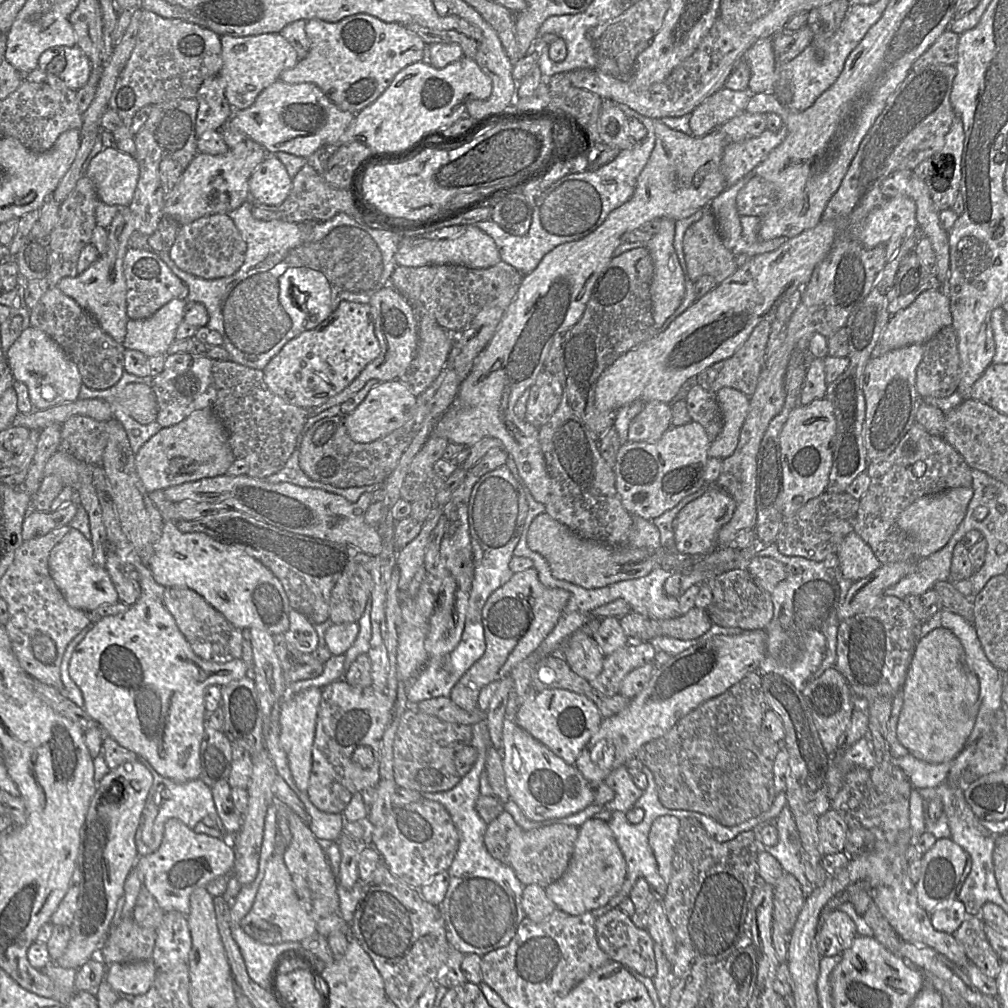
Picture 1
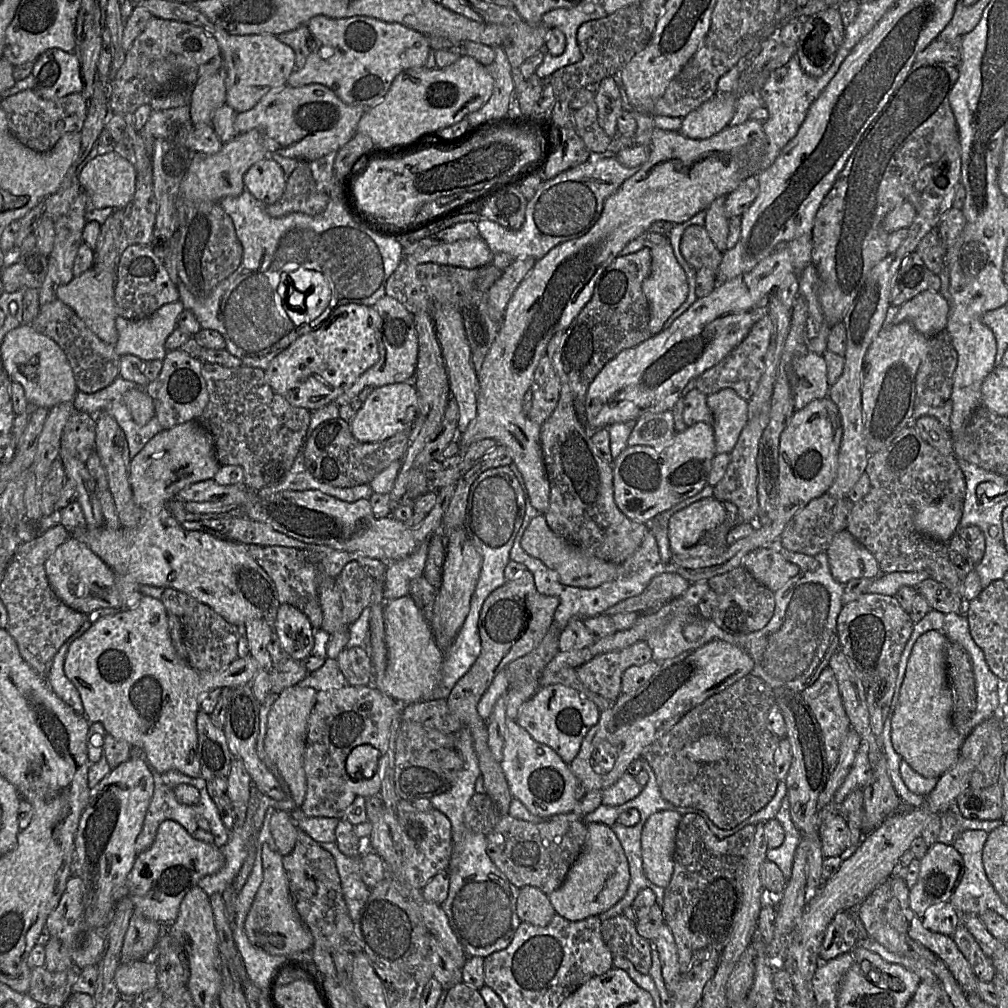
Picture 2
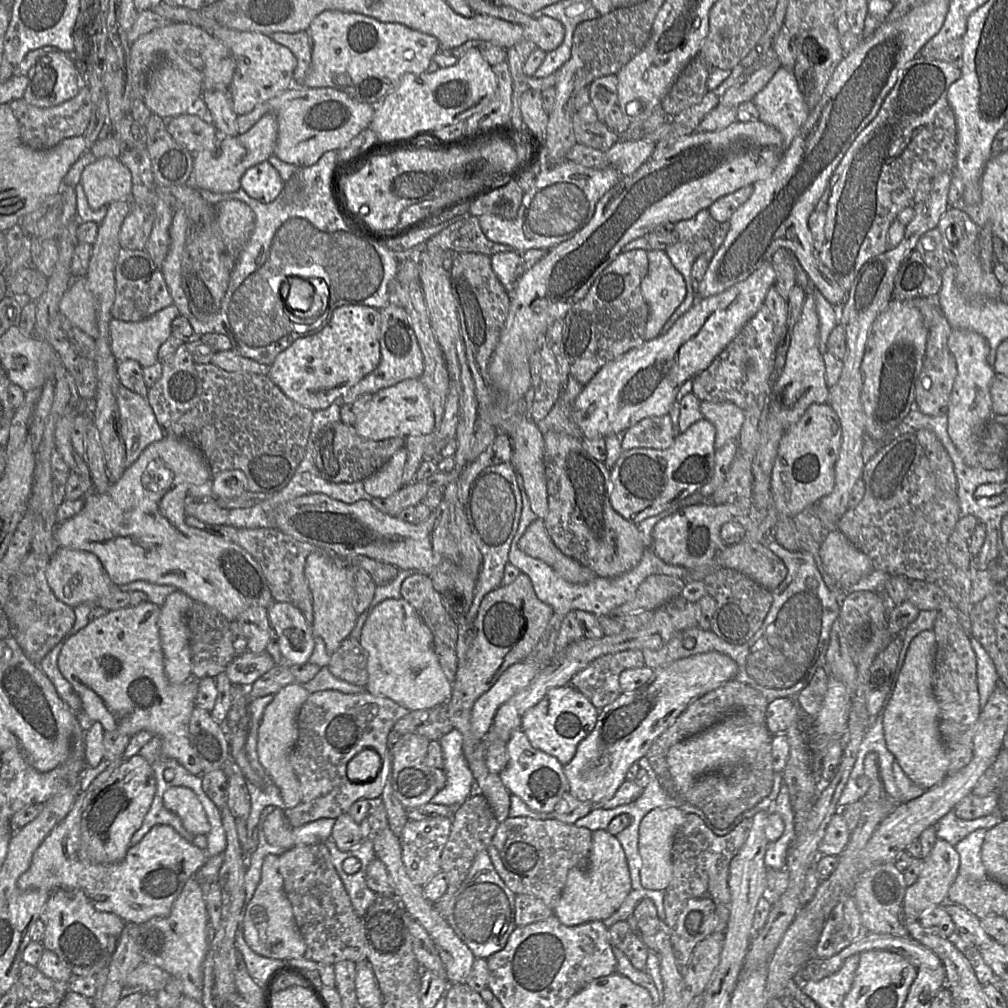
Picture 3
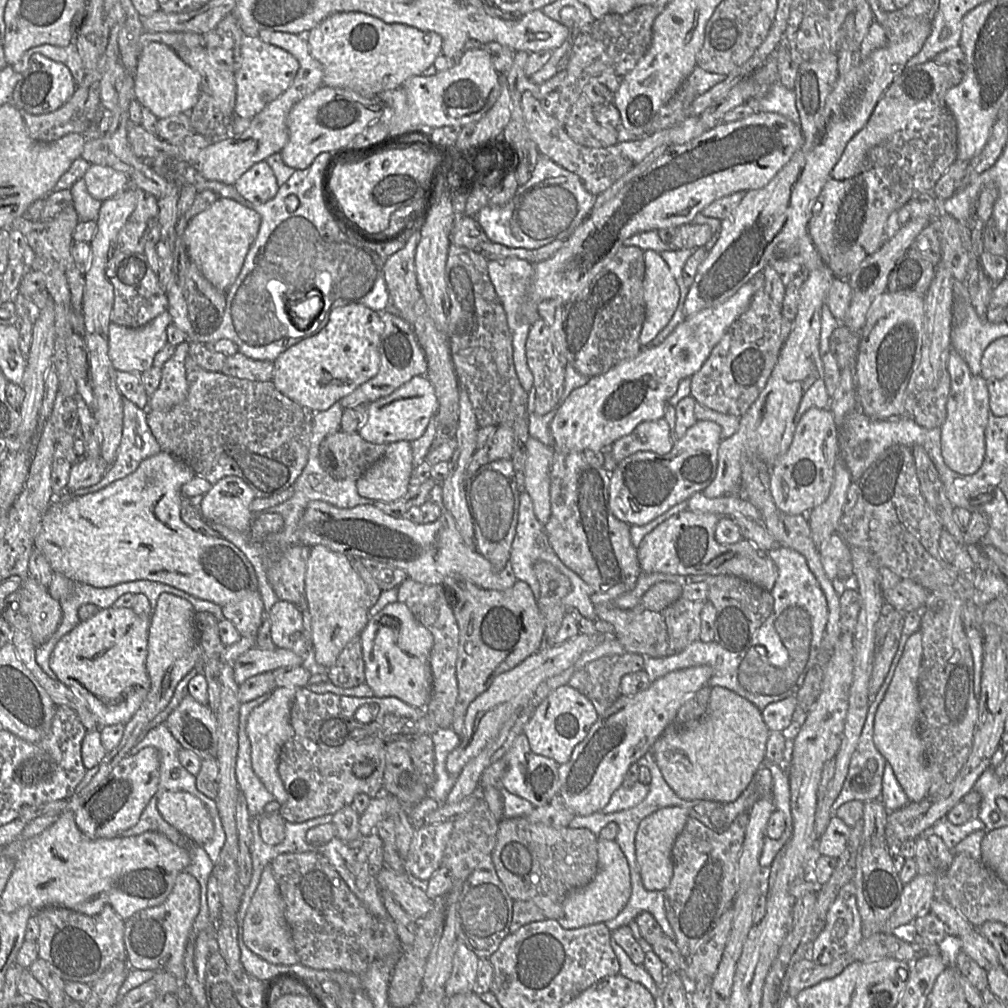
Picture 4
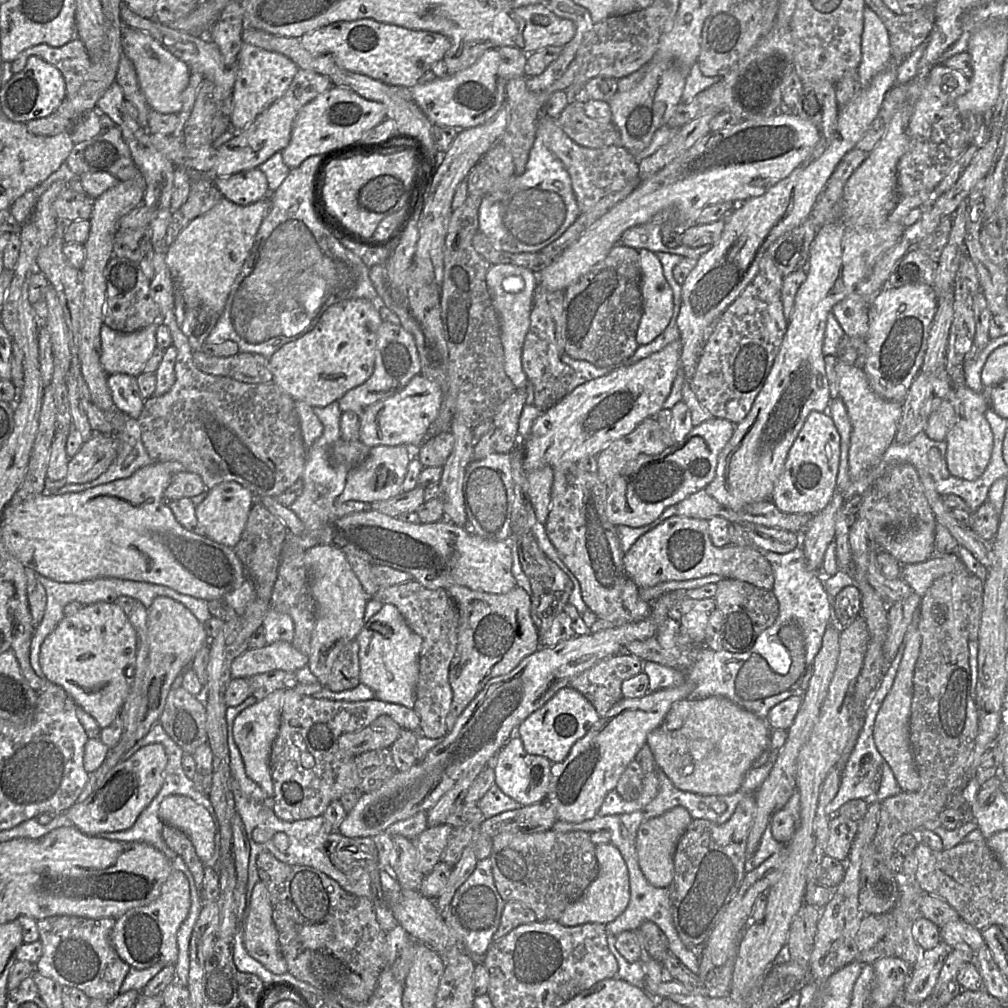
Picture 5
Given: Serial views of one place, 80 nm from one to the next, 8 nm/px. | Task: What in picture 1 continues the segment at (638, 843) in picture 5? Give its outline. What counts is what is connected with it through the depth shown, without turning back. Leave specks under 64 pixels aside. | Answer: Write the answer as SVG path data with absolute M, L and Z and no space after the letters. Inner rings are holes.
M673 815L656 818L648 834L648 843L657 863L659 875L666 883L672 876L672 860L680 820Z

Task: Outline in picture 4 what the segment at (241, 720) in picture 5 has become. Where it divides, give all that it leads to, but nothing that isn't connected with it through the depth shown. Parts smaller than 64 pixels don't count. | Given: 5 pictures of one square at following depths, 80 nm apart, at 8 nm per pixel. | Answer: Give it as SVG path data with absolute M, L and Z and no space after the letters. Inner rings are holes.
M302 687L275 688L263 704L252 710L247 719L246 731L251 743L253 771L280 806L286 801L287 794L278 772L279 754L282 746L294 735L290 714L297 688Z

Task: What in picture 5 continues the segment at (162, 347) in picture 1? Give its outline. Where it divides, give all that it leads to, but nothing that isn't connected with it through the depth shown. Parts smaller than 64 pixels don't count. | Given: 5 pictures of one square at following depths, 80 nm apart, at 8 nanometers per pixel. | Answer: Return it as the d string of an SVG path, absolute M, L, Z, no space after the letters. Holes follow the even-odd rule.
M160 320L135 332L116 331L107 325L101 328L101 364L108 375L125 373L135 377L144 372L145 365L157 348L156 331Z

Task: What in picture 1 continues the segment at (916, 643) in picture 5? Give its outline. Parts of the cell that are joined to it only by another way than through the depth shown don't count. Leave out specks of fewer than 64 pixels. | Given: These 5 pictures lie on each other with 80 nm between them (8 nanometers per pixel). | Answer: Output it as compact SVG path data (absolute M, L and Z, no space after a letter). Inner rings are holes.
M938 627L923 636L916 645L905 682L901 688L903 706L897 724L897 739L909 754L928 763L954 760L964 748L979 710L978 677L966 665L960 640L949 629Z

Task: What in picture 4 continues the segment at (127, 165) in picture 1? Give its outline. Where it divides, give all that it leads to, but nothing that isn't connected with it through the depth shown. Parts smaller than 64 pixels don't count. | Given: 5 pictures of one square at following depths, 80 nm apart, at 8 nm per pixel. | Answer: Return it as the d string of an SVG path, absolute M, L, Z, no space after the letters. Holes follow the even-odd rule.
M90 165L82 178L89 194L104 201L129 187L129 177L109 166Z

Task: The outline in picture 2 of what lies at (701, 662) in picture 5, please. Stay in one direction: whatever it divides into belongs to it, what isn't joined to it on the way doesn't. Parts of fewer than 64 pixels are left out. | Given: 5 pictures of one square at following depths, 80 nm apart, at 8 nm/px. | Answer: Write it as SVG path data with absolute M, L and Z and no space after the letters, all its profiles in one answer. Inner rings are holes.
M779 539L774 540L769 548L797 565L799 571L774 592L773 616L765 627L749 634L731 634L719 628L712 619L702 620L703 635L696 641L687 641L683 636L685 626L701 621L696 608L695 613L676 616L661 631L650 634L646 642L652 650L652 660L661 663L712 640L723 640L747 652L754 660L751 674L763 679L772 689L785 686L802 692L810 687L839 648L837 618L844 606L844 585L833 578L825 552L813 556L792 552L784 548Z

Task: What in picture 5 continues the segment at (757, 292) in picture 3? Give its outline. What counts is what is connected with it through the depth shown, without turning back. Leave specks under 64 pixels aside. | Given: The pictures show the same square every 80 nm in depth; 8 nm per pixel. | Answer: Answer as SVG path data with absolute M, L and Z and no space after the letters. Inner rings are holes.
M680 339L635 363L619 365L610 373L588 381L568 393L533 422L529 435L521 440L524 451L524 469L527 473L543 466L554 467L563 462L578 462L587 456L597 456L613 441L632 432L644 419L654 417L662 408L671 392L672 384L681 371Z

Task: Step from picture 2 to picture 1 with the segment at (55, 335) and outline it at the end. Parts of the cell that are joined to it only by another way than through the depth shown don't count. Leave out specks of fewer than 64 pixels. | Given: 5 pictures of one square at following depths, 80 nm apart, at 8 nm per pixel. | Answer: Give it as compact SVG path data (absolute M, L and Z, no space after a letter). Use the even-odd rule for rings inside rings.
M55 287L47 288L30 313L30 325L49 335L78 368L82 384L94 390L115 385L124 371L125 348L102 330L97 320Z

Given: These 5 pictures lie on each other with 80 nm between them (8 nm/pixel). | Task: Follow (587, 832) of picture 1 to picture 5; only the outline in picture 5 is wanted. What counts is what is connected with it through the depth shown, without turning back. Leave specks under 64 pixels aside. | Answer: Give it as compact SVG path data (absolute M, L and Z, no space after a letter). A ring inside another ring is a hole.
M609 842L595 845L595 855L598 863L598 875L584 894L569 905L558 919L558 922L564 926L574 927L586 923L606 925L621 915L629 903L629 872L619 850Z

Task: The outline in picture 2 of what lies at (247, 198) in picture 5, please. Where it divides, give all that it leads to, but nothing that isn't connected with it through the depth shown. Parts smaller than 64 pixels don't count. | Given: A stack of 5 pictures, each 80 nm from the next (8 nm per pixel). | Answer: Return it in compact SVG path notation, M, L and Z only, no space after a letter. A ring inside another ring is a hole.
M268 156L252 165L244 175L245 190L265 205L277 202L286 188L282 167Z

